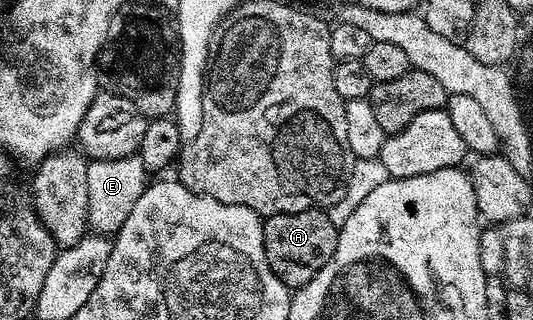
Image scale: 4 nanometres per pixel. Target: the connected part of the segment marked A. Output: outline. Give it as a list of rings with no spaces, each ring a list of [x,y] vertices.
[[[309,208],[292,214],[276,214],[267,216],[262,222],[264,234],[264,254],[268,258],[268,266],[280,282],[284,282],[291,290],[302,288],[325,266],[332,254],[336,254],[339,225],[334,224],[329,211],[321,208]]]

